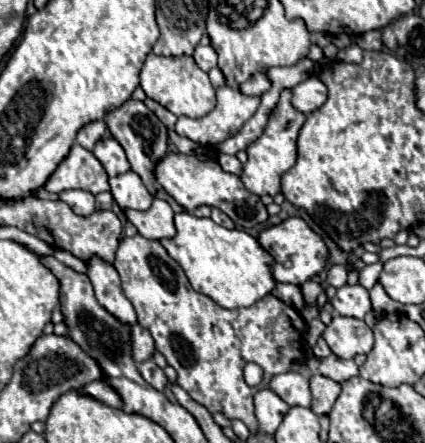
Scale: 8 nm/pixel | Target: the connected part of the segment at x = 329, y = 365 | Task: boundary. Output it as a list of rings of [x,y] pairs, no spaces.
[[[330,354],[324,360],[318,360],[318,370],[324,370],[324,376],[342,383],[352,376],[358,376],[358,366],[354,360],[342,360],[334,354]]]

